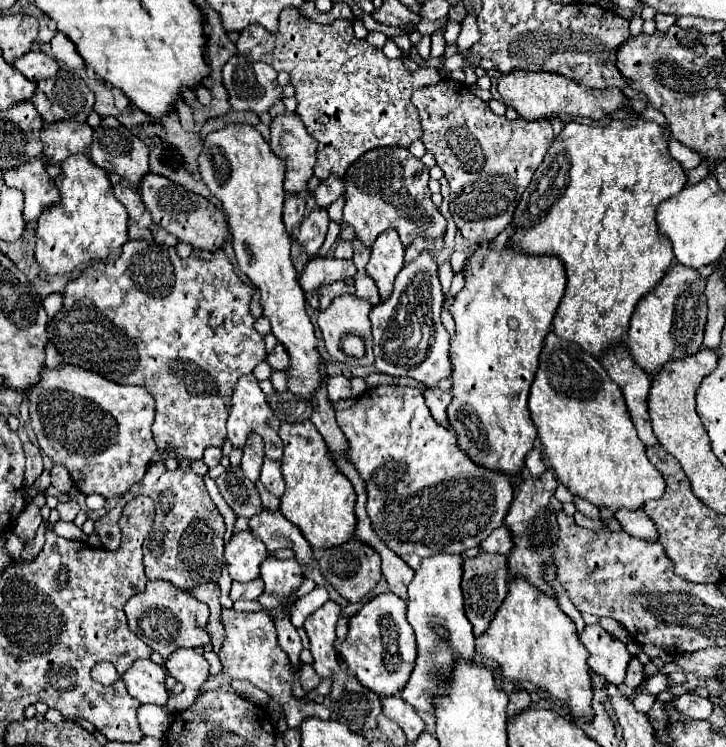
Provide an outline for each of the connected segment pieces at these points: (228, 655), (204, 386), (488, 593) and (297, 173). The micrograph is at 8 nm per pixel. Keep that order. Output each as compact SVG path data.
M222 608L220 620L226 630L226 638L218 654L222 662L222 672L218 676L209 677L199 689L199 695L209 691L210 688L228 685L232 680L248 680L282 706L282 712L286 714L288 720L288 728L298 728L306 718L330 720L330 710L324 704L302 702L292 696L292 682L294 682L292 664L286 652L278 646L274 622L266 612L236 612L234 608L232 610Z
M128 240L122 246L120 258L116 258L114 262L96 262L96 264L88 266L78 278L68 282L68 286L64 290L64 306L48 322L48 336L50 336L52 344L56 346L56 350L62 354L66 364L72 364L72 366L78 366L84 370L92 370L92 372L96 372L96 374L100 374L100 376L116 382L116 384L144 386L156 398L156 418L152 424L152 436L154 436L154 442L156 442L158 450L162 452L164 460L170 454L176 454L180 460L182 458L202 460L202 454L208 446L222 446L226 440L226 420L230 414L230 398L234 392L234 384L238 382L240 376L252 374L254 366L266 358L264 338L254 330L254 318L248 310L252 292L254 292L254 288L244 284L236 276L230 260L222 248L216 250L210 260L200 260L196 256L182 260L176 254L176 248L172 248L172 246L164 246L164 244L158 244L154 240Z
M480 552L476 558L464 560L464 576L462 576L464 608L466 608L466 616L468 616L476 636L480 636L488 628L498 606L504 602L504 598L508 594L508 566L506 566L506 562L508 562L506 556L484 554L484 552Z
M284 112L272 118L270 134L270 148L286 164L284 190L290 194L304 194L316 162L318 142L308 136L296 112Z

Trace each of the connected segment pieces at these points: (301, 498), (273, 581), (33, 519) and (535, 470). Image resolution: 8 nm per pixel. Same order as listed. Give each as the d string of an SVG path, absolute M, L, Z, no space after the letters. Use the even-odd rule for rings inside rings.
M310 420L296 424L284 422L278 436L284 442L284 456L280 462L286 482L286 492L280 498L280 512L300 528L312 548L332 548L348 542L356 528L356 494L348 478L336 470L328 446L324 446L324 438L320 438L320 432Z
M268 556L260 566L260 578L266 584L266 592L274 592L276 596L290 596L300 584L302 584L302 568L296 560L278 560L274 556Z
M28 504L26 510L24 510L24 512L20 514L20 518L16 520L16 524L14 524L12 530L14 530L16 536L22 536L26 542L30 542L30 540L34 538L36 530L38 530L40 522L42 522L42 518L40 518L38 506L36 506L36 504Z
M532 448L528 454L526 454L526 460L524 460L524 466L526 466L526 472L530 476L540 476L546 466L542 462L542 456L540 456L540 448Z

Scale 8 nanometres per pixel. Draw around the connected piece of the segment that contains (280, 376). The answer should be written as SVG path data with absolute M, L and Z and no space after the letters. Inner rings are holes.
M272 372L270 382L272 382L274 390L278 390L278 392L286 392L288 390L288 376L286 376L286 372Z

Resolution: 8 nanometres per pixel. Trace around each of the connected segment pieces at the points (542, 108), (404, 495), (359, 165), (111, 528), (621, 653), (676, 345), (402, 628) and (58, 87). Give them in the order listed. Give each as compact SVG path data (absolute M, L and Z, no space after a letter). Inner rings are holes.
M512 70L510 74L500 74L498 92L504 104L512 106L524 120L550 118L556 114L572 114L574 118L592 122L592 120L600 120L604 114L610 114L612 110L618 110L626 104L626 98L618 88L592 90L592 88L580 86L570 78L564 78L562 74L552 74L552 72Z
M374 386L356 398L356 404L336 412L338 426L350 442L348 458L364 476L368 490L368 516L374 532L394 550L412 570L420 566L424 556L450 552L462 554L472 546L480 546L488 534L504 524L504 516L514 498L510 476L474 464L460 448L456 448L456 432L438 426L424 404L418 388Z
M400 146L376 148L362 154L344 174L344 222L352 224L356 236L372 246L374 238L394 228L400 234L402 244L410 244L416 236L438 238L446 232L446 220L430 200L428 190L428 168Z
M152 462L146 476L136 486L132 486L110 512L94 522L94 530L98 532L102 546L106 550L116 550L120 546L120 512L124 502L138 494L146 494L156 502L154 524L144 544L144 566L148 580L164 580L172 586L178 586L180 590L192 590L200 584L218 582L222 574L222 550L226 532L224 518L210 500L202 476L194 474L188 466L168 470L164 462Z
M592 624L584 626L580 632L580 642L590 652L588 666L594 674L600 674L614 684L624 682L626 666L632 656L620 640L610 636L600 624Z
M674 262L664 278L656 284L656 288L652 288L636 304L636 310L630 318L626 344L634 360L640 362L640 366L650 376L660 372L666 362L674 358L686 358L700 350L708 312L704 288L706 278L702 278L698 270L690 270L688 266L680 266L680 262Z
M380 594L364 604L348 622L348 636L340 646L342 662L362 686L376 694L392 696L408 682L416 662L416 638L406 620L406 602L396 594Z
M60 68L56 76L40 80L30 100L46 124L60 120L86 122L94 106L94 92L70 70Z

